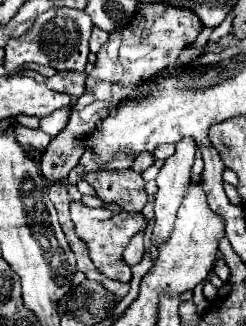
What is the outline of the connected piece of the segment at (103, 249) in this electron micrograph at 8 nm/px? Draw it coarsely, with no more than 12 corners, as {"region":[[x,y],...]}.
{"region":[[70,204],[96,268],[130,282],[122,252],[146,228],[142,212]]}

